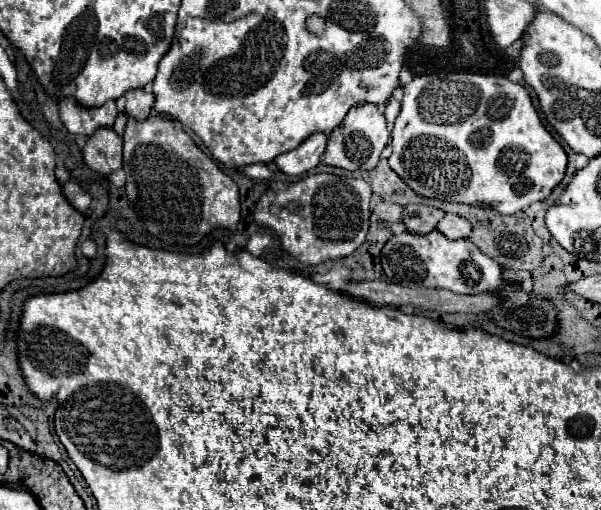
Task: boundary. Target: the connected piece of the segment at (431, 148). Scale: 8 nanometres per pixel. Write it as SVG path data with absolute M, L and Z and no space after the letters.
M452 73L418 75L404 85L400 115L392 129L390 167L416 193L432 199L490 207L502 215L522 211L534 201L544 201L564 179L566 151L546 131L526 87L502 75Z

